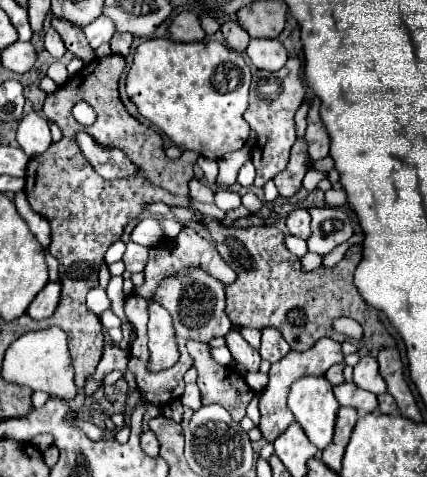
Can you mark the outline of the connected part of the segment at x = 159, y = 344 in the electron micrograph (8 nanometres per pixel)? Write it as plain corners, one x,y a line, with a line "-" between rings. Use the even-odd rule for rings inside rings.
157,303
149,305
149,363
151,373
165,371
179,361
175,327
167,309

